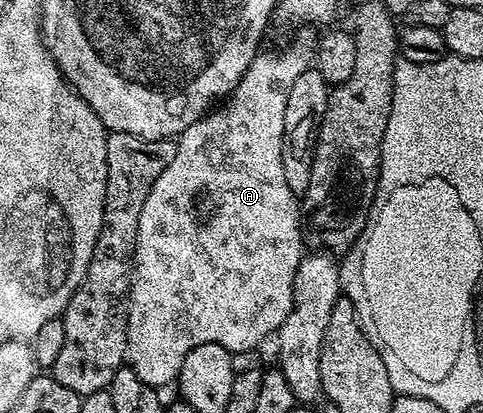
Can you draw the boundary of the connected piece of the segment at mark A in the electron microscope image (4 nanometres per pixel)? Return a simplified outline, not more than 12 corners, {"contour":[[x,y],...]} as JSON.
{"contour":[[313,47],[178,136],[133,240],[126,362],[258,348],[305,254],[281,165]]}

